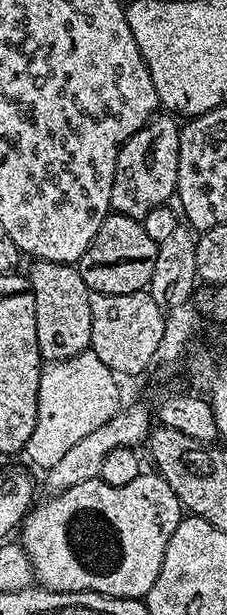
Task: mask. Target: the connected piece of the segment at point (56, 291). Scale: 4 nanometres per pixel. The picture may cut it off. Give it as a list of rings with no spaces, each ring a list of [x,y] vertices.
[[[34,259],[27,269],[31,290],[35,294],[35,330],[39,334],[39,350],[45,362],[72,360],[82,355],[91,342],[91,302],[89,288],[79,278],[72,264]]]

